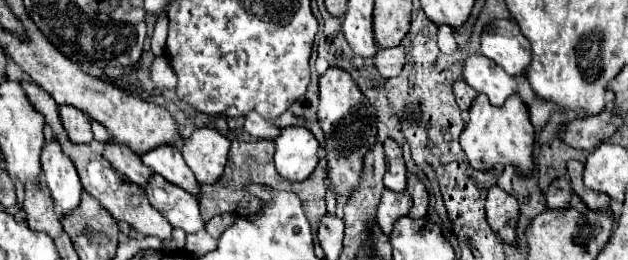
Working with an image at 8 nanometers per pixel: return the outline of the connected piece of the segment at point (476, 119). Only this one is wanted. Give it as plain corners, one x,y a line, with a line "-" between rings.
479,94
469,108
469,122
461,132
461,146
467,154
469,164
475,170
495,170
513,166
517,172
527,174
533,170
533,138
535,130
529,122
529,110
517,94
507,98
501,108
491,106
491,102
487,102
487,96

